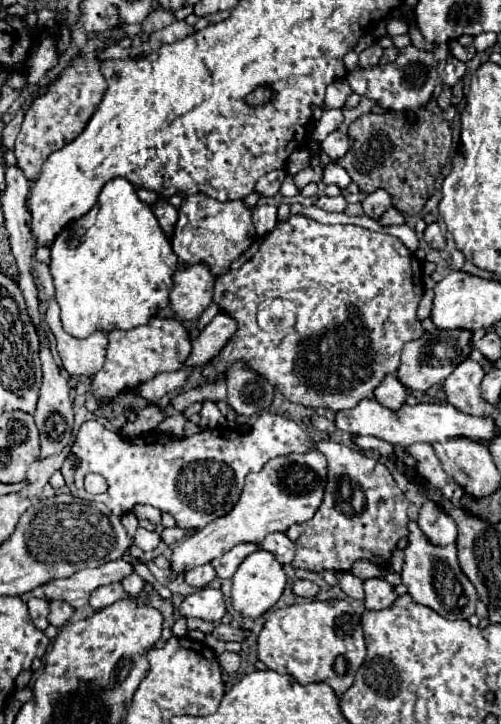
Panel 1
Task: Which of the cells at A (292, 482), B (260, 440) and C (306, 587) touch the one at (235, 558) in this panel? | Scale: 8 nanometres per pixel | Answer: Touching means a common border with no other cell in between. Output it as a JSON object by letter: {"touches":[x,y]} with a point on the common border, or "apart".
{"A":{"touches":[234,546]},"B":"apart","C":"apart"}

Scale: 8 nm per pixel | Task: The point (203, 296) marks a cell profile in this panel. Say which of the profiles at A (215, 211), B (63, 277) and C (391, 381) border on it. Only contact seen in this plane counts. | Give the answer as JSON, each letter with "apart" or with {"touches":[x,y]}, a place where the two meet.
{"A":{"touches":[198,264]},"B":{"touches":[172,285]},"C":"apart"}

